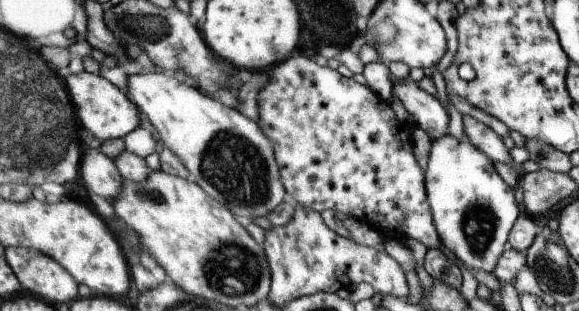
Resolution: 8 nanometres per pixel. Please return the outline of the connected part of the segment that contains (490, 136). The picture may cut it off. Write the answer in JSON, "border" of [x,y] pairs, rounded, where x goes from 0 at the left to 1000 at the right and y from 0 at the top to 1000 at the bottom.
{"border":[[[810,370],[798,376],[798,395],[805,441],[817,466],[822,466],[827,479],[841,492],[851,518],[886,534],[895,550],[896,572],[910,559],[907,543],[903,543],[903,527],[893,527],[886,518],[886,505],[883,505],[876,466],[869,460],[867,441],[858,434],[848,408]]]}

